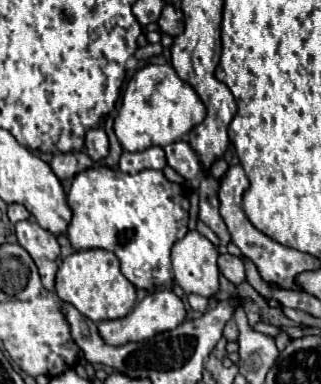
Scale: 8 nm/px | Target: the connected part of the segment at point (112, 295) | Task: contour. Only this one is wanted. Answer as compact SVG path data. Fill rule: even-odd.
M105 249L75 251L63 259L57 271L57 295L61 301L75 305L85 317L99 323L105 319L119 319L135 307L135 285L121 273L119 259Z

